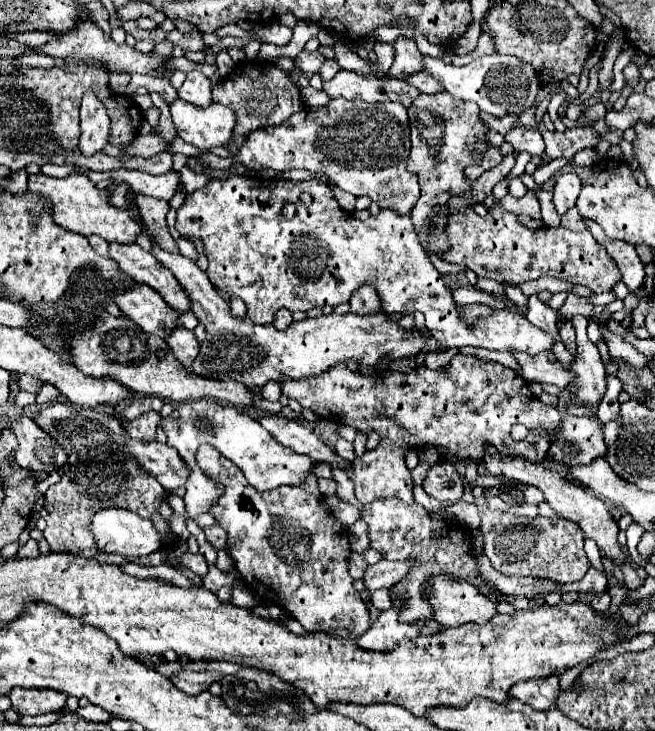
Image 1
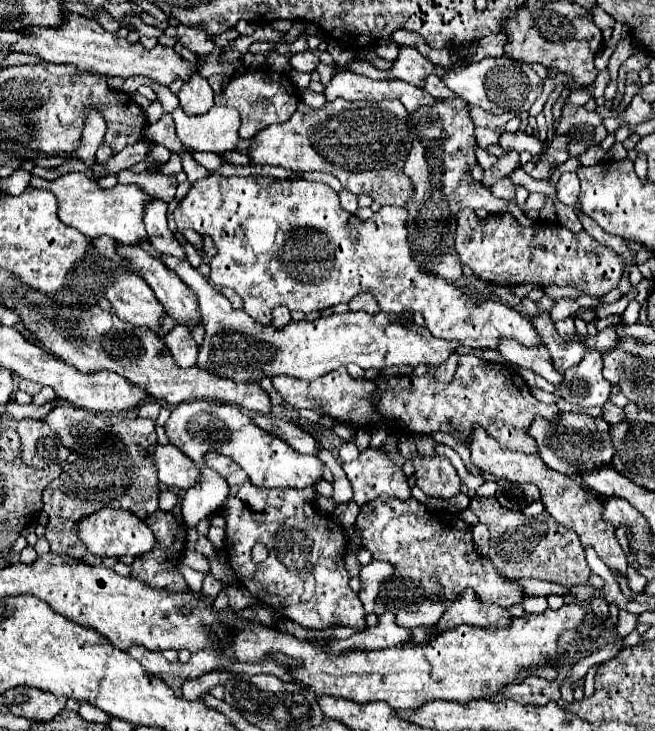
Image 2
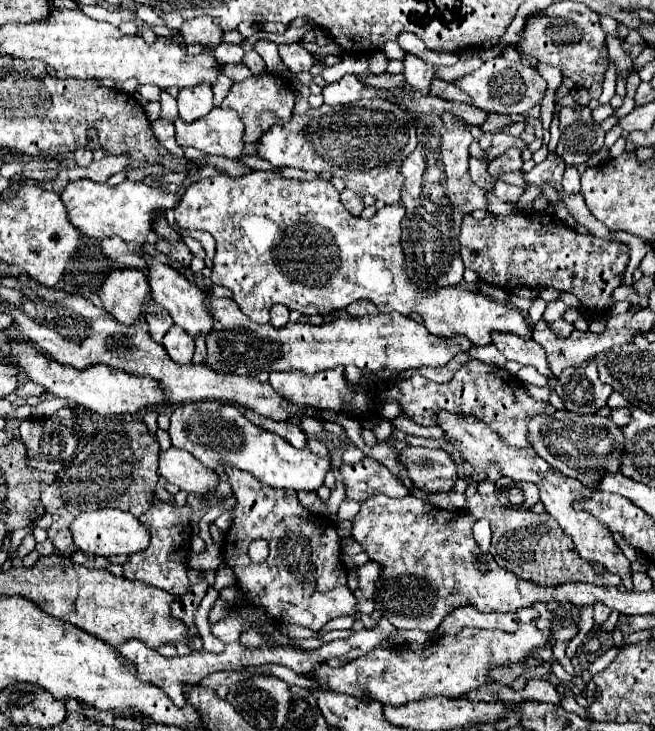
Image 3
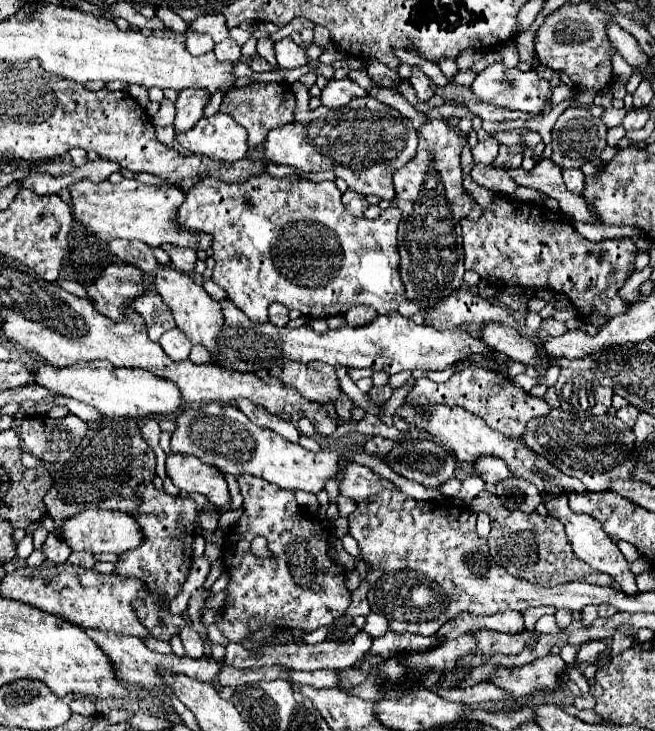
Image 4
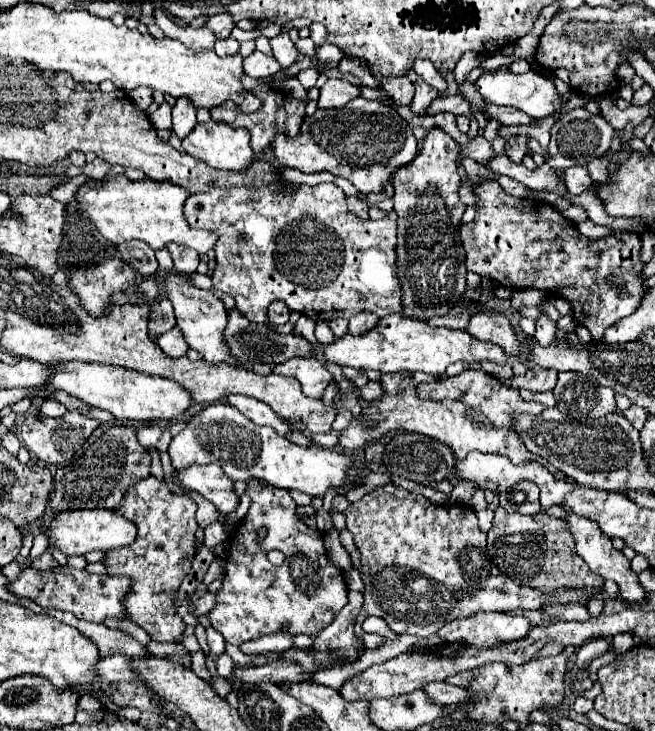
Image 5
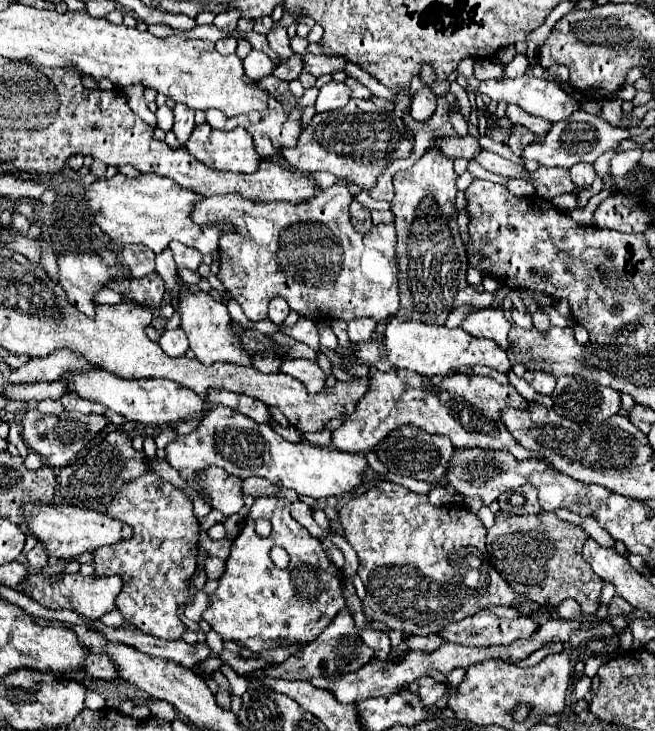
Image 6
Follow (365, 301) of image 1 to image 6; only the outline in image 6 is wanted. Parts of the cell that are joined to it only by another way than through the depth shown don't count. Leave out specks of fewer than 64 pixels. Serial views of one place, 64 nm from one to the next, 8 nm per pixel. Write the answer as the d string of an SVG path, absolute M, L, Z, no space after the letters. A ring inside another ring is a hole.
M356 318L352 322L348 322L348 336L350 342L358 342L358 340L370 340L374 336L376 330L376 320L374 318Z

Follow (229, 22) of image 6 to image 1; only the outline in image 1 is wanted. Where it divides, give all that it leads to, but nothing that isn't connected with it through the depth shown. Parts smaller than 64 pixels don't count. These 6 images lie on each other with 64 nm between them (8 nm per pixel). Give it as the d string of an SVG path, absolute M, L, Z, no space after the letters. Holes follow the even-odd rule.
M174 30L174 32L170 32L170 34L166 36L166 40L170 40L174 46L180 46L182 50L192 50L192 52L196 52L196 50L206 50L206 44L202 42L202 34L200 34L200 32L182 34L182 32Z

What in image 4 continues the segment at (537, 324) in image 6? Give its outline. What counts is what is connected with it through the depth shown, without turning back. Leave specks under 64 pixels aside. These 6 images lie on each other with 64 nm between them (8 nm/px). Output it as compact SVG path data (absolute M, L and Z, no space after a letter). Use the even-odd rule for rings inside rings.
M554 318L542 320L540 330L538 330L540 336L562 336L562 334L566 334L566 332L568 332L566 324L564 324L564 322L556 322Z

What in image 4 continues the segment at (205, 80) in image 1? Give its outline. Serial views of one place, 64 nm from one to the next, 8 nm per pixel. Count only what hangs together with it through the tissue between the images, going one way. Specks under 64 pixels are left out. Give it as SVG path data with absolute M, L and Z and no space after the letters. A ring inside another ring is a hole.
M184 88L176 100L176 132L192 128L196 120L204 116L204 108L210 102L210 92L206 88Z

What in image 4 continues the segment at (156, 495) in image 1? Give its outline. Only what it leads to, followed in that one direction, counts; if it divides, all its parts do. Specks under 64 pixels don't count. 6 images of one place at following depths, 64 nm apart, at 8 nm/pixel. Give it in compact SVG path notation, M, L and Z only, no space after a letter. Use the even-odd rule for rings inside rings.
M108 422L86 446L82 446L72 460L58 466L52 476L52 488L44 496L48 514L54 520L54 534L60 536L64 518L74 516L86 508L116 508L132 510L140 506L136 494L140 484L148 484L156 476L156 454L140 434L136 422Z

